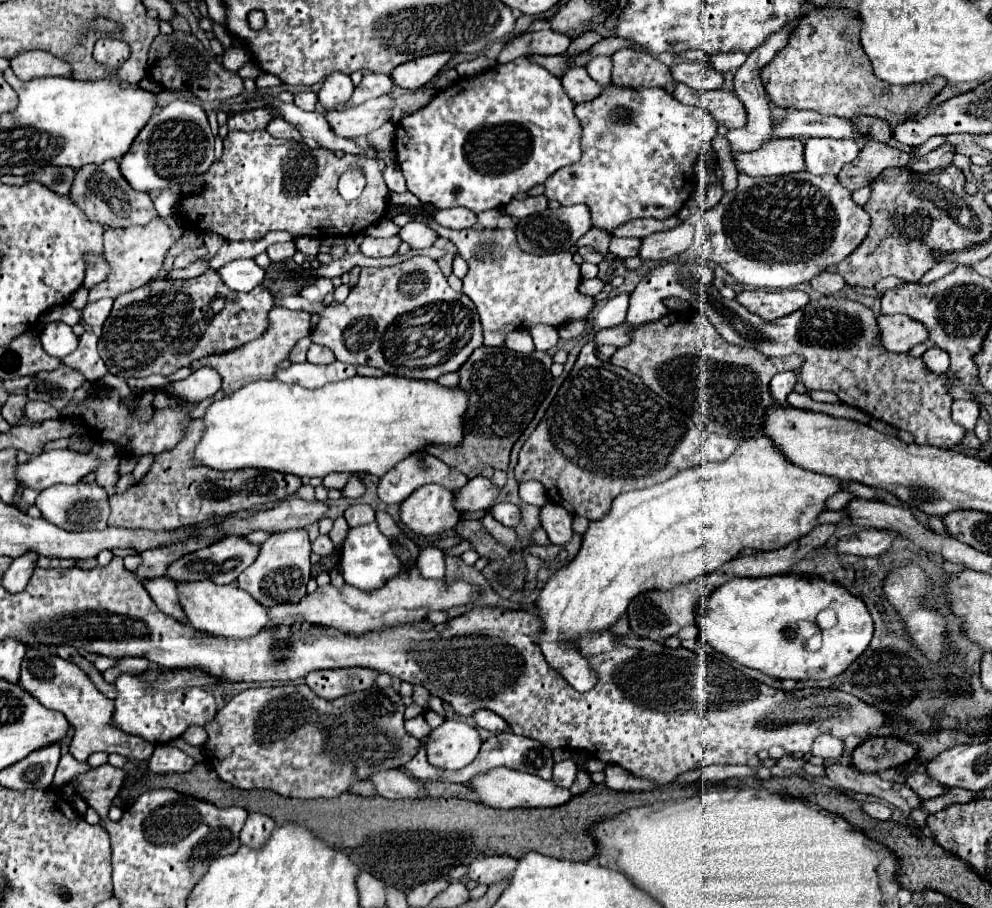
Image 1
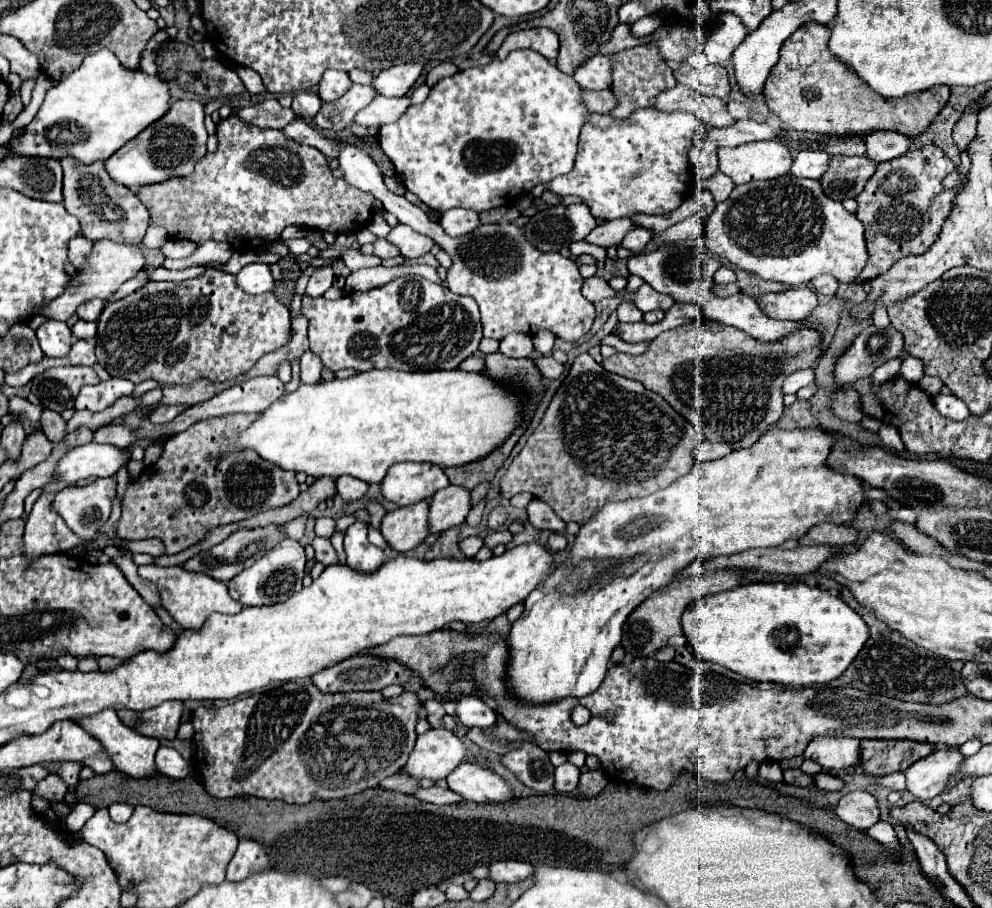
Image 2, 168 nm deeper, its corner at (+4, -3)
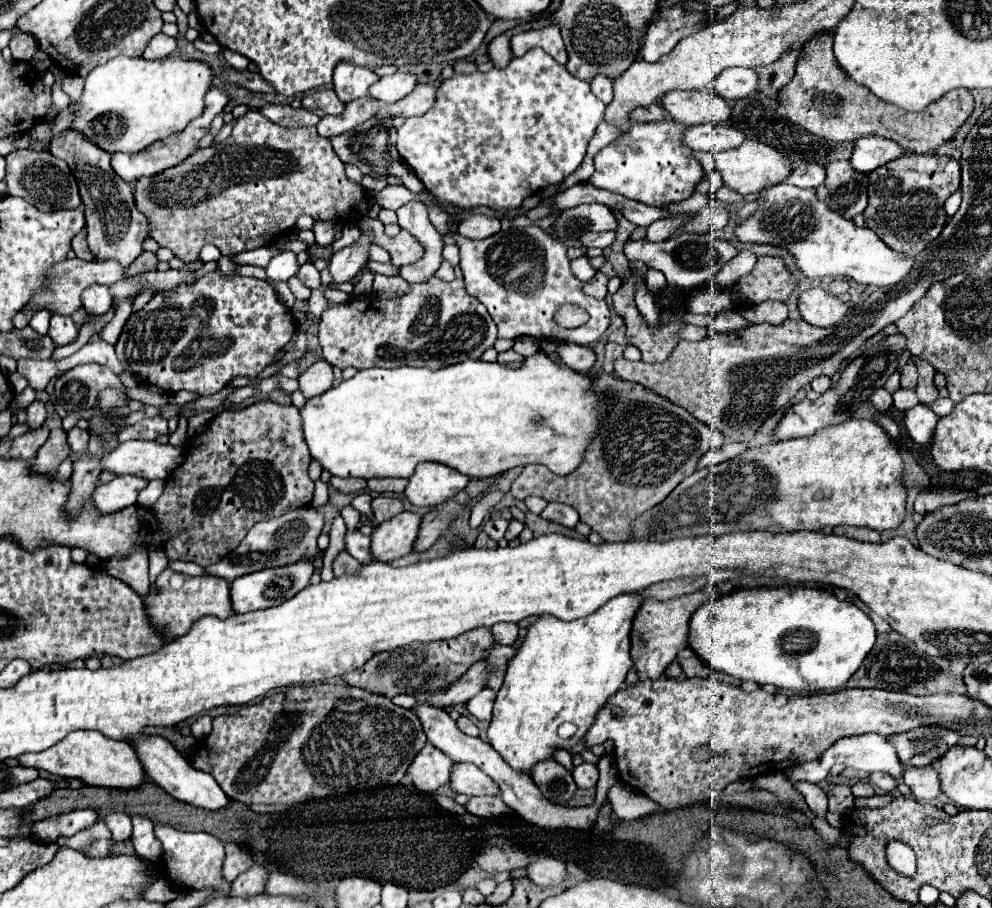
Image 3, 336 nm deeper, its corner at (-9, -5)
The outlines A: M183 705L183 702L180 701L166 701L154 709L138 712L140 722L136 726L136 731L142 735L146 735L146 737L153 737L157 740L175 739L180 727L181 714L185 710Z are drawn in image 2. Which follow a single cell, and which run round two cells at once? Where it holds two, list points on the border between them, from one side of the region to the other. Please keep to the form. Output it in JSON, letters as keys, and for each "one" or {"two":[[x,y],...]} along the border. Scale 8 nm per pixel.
{"A":"one"}

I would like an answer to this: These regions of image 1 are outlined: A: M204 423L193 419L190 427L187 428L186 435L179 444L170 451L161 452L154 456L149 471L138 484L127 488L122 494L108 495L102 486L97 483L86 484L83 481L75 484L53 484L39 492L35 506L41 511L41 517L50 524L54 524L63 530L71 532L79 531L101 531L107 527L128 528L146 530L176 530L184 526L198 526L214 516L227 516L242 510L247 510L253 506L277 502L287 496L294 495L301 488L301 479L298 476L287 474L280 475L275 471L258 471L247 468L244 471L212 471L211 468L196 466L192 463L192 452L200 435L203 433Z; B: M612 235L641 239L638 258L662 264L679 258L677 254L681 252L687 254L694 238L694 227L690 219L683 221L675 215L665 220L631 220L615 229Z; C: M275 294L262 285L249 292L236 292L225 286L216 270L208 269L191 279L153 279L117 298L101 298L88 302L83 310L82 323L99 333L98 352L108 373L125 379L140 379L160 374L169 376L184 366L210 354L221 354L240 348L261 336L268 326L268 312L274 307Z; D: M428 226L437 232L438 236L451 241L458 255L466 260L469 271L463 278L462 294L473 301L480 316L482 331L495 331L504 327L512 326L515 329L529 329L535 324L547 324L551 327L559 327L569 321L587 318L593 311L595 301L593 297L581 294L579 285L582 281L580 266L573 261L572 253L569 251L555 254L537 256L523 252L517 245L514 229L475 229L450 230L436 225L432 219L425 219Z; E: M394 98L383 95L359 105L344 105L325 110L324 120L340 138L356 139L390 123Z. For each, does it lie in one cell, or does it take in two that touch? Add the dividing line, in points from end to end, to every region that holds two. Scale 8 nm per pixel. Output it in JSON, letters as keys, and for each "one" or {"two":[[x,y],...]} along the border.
{"A":{"two":[[110,495],[107,500],[109,506],[108,526]]},"B":{"two":[[684,221],[670,230],[656,231],[641,239]]},"C":{"two":[[114,299],[107,316],[100,332]]},"D":"one","E":"one"}

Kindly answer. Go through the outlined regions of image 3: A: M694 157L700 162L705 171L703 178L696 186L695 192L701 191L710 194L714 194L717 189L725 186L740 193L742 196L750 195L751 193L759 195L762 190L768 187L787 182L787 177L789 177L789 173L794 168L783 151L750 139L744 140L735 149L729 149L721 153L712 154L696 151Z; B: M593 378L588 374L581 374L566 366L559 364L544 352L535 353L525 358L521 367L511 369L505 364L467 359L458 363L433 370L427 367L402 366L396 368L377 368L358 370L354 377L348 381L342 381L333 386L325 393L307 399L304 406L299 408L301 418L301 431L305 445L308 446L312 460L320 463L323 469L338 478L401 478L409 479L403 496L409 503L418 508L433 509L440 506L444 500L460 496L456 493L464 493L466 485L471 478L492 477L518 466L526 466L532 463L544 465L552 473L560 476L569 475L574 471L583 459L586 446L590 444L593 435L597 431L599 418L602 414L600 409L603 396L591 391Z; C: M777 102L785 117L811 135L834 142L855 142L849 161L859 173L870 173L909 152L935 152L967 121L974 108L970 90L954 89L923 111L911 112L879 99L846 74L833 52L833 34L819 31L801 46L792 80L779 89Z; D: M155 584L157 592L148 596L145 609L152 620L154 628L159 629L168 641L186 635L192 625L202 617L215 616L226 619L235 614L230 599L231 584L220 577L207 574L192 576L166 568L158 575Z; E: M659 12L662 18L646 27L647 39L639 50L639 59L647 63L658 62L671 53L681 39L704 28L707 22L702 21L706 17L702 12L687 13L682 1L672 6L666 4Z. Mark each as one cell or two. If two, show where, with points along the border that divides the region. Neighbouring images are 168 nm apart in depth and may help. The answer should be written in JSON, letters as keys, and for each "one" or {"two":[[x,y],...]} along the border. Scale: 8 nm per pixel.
{"A":{"two":[[705,172],[714,169],[720,176],[723,185]]},"B":{"two":[[471,477],[442,462],[423,461],[413,470],[409,478]]},"C":{"two":[[855,142],[861,136],[885,136],[888,139],[894,140],[908,152]]},"D":"one","E":"one"}

